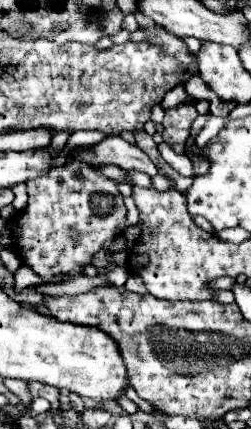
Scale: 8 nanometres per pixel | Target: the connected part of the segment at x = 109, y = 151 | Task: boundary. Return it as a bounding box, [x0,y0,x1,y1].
[75,136,157,176]

